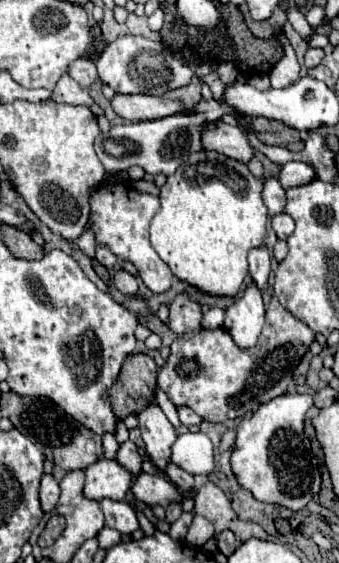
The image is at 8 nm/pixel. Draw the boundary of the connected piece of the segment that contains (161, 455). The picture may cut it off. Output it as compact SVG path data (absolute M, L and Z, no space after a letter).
M158 404L148 406L138 414L138 428L142 432L148 458L158 470L166 470L170 462L170 446L174 444L174 426L168 422Z

